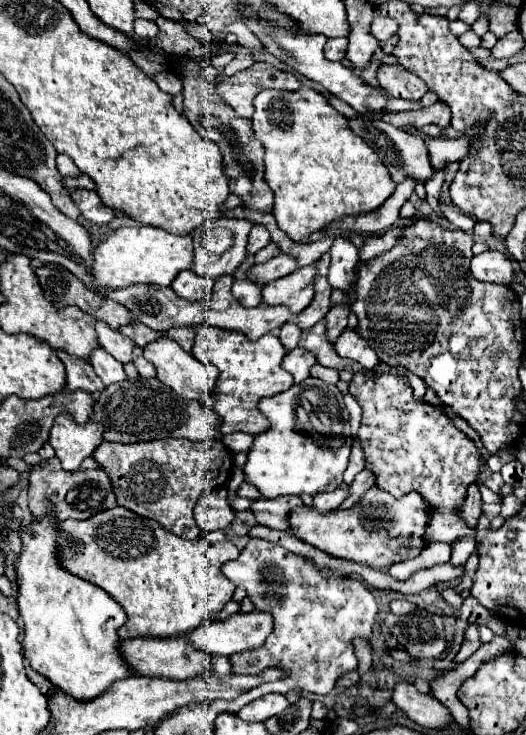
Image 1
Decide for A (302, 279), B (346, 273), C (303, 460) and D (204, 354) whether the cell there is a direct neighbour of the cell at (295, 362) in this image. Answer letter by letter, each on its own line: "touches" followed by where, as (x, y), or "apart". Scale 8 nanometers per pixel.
A: apart
B: apart
C: touches (302, 381)
D: touches (286, 369)

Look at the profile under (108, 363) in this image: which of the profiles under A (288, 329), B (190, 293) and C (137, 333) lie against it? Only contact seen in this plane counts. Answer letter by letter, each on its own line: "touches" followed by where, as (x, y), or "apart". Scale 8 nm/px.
A: apart
B: apart
C: apart

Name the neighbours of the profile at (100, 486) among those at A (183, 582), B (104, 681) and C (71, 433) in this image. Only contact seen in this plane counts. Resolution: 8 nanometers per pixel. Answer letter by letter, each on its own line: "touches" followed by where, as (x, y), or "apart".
A: touches (88, 517)
B: touches (46, 517)
C: touches (63, 467)

